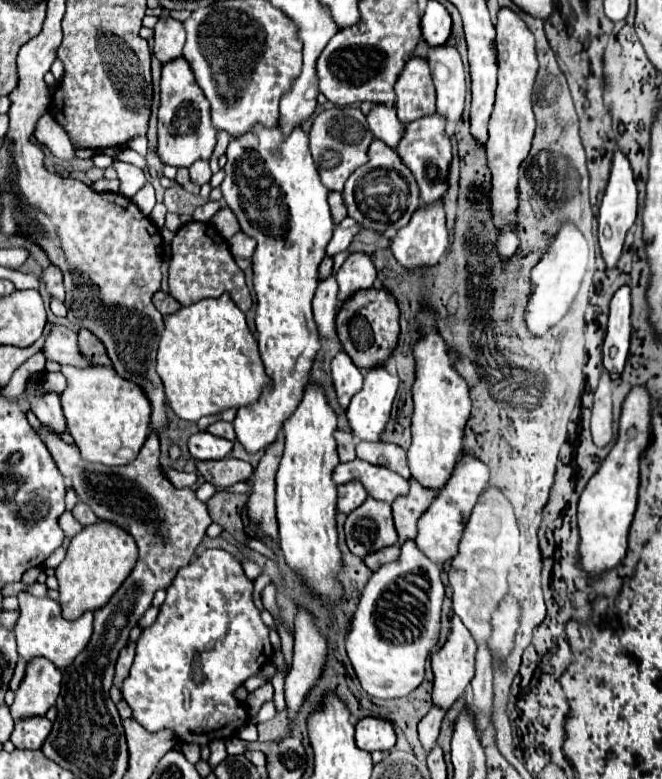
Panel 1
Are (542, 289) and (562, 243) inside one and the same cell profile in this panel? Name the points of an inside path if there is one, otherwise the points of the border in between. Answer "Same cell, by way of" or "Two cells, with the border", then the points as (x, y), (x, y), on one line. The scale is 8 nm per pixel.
Same cell, by way of (559, 266)

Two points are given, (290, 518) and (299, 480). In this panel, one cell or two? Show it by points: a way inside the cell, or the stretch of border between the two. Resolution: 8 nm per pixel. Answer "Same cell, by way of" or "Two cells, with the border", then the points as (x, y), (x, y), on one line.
Same cell, by way of (296, 500)

